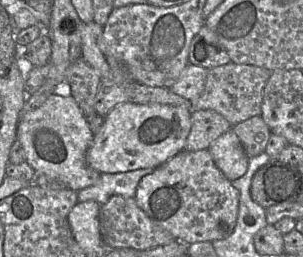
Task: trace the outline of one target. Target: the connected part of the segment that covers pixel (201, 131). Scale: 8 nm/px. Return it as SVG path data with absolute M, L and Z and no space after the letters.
M195 110L192 112L192 126L186 140L185 150L209 149L215 140L232 128L233 125L216 111Z

